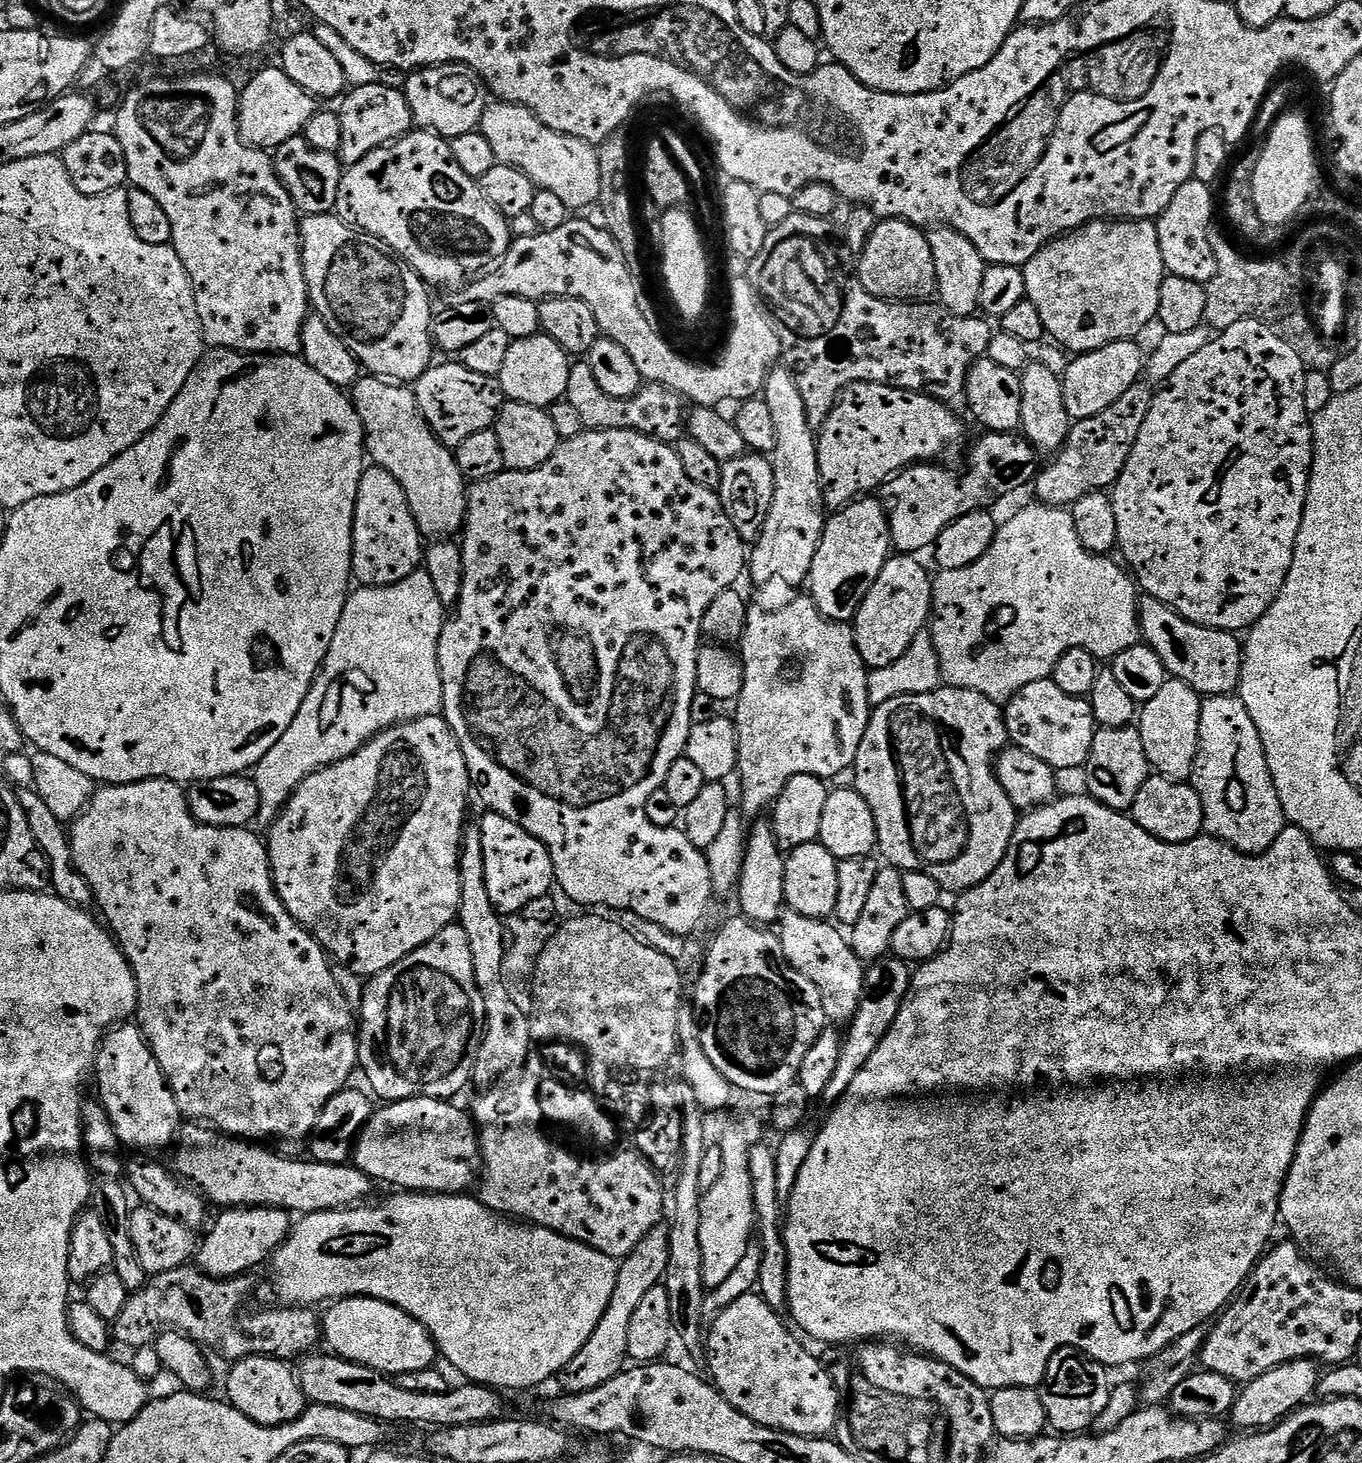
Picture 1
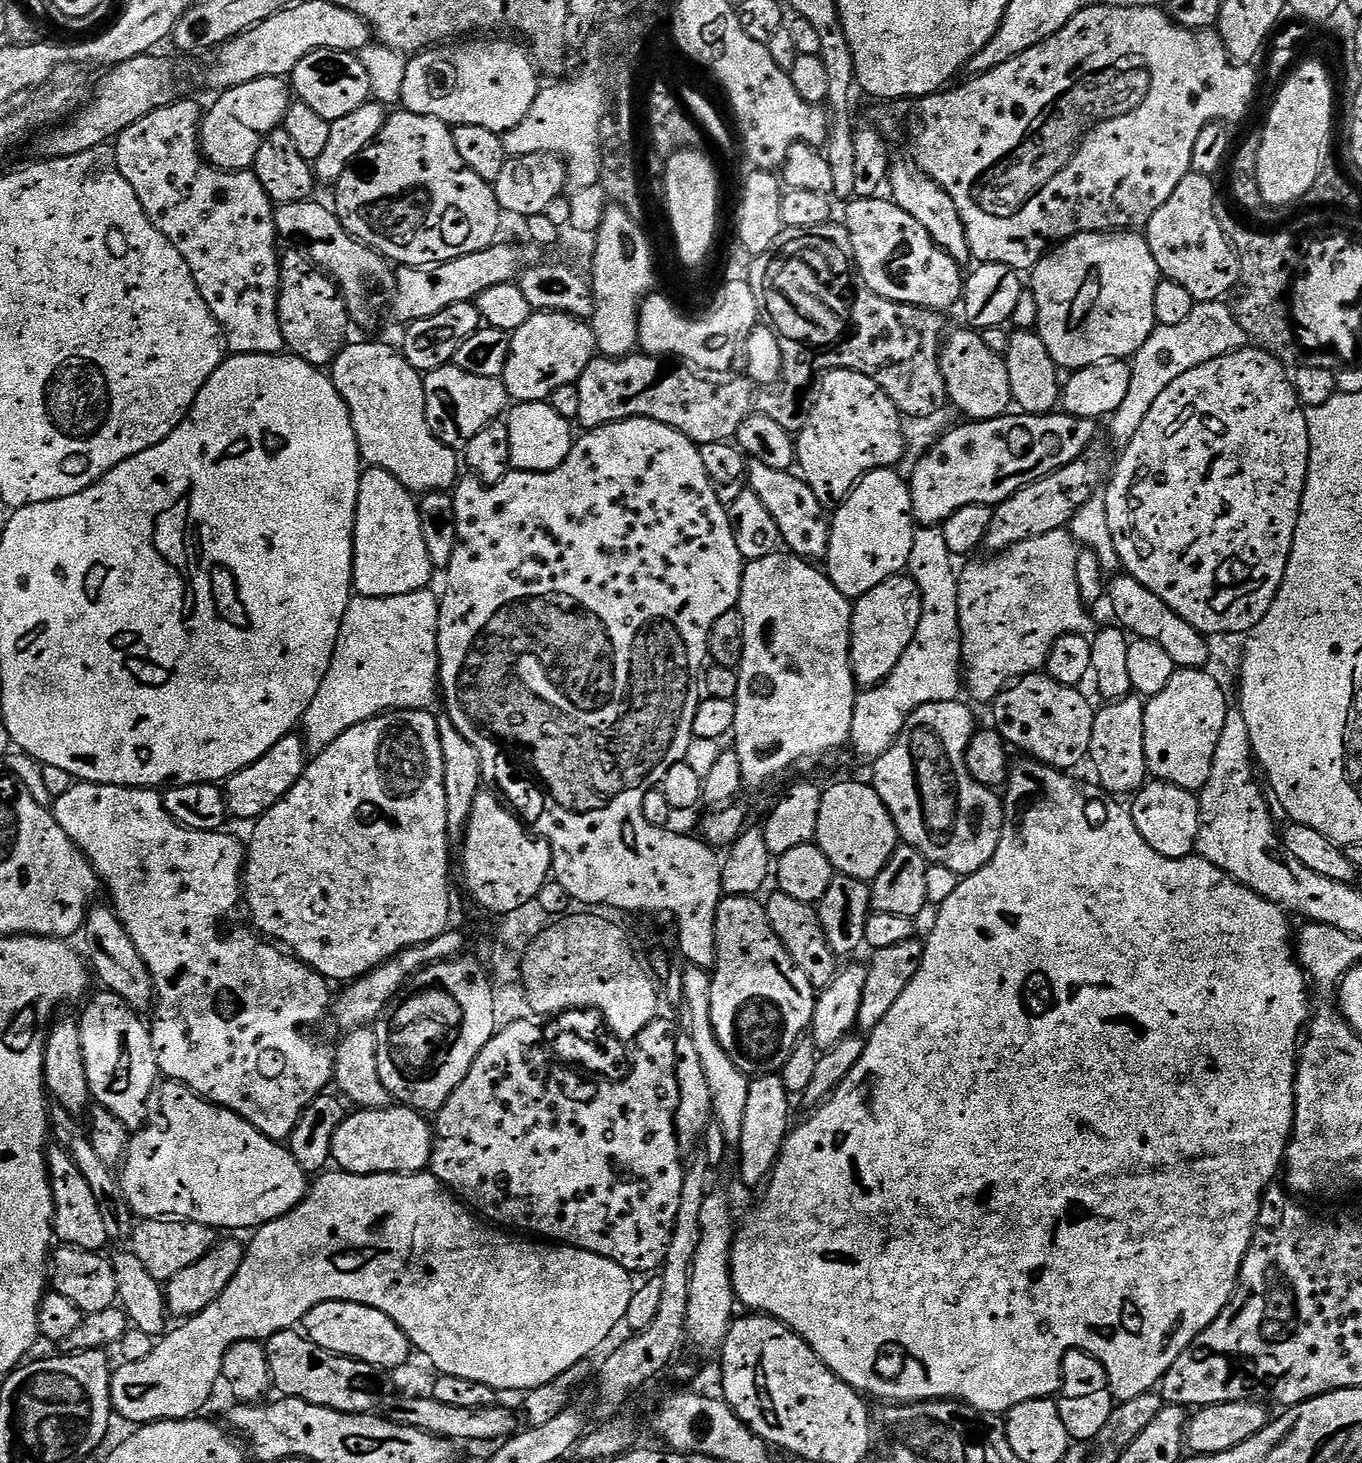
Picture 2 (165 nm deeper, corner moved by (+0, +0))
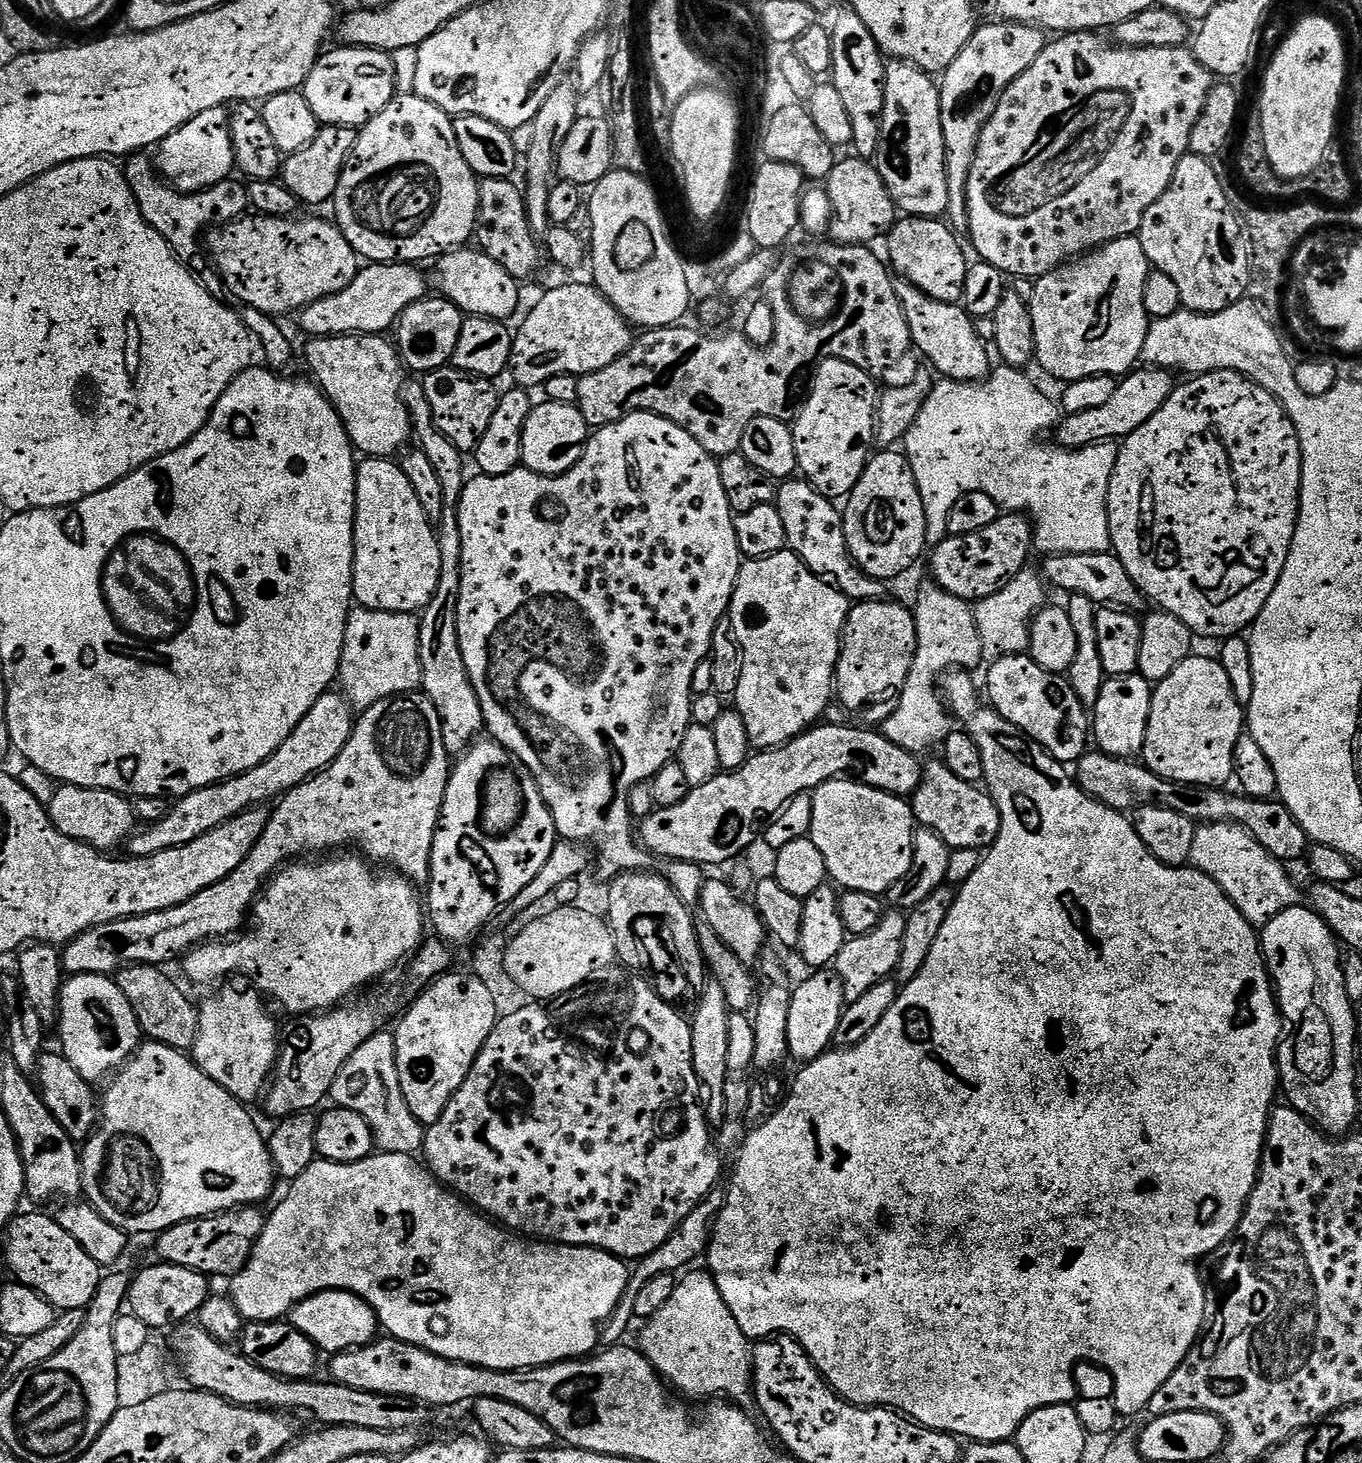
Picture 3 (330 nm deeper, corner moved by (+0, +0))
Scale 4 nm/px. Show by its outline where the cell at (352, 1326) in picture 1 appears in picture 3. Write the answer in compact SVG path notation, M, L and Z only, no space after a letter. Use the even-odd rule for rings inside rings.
M353 1292L314 1294L292 1309L290 1322L298 1330L302 1330L302 1334L306 1334L306 1338L310 1338L321 1353L328 1352L327 1354L363 1348L378 1336L376 1311L361 1296L355 1296Z

